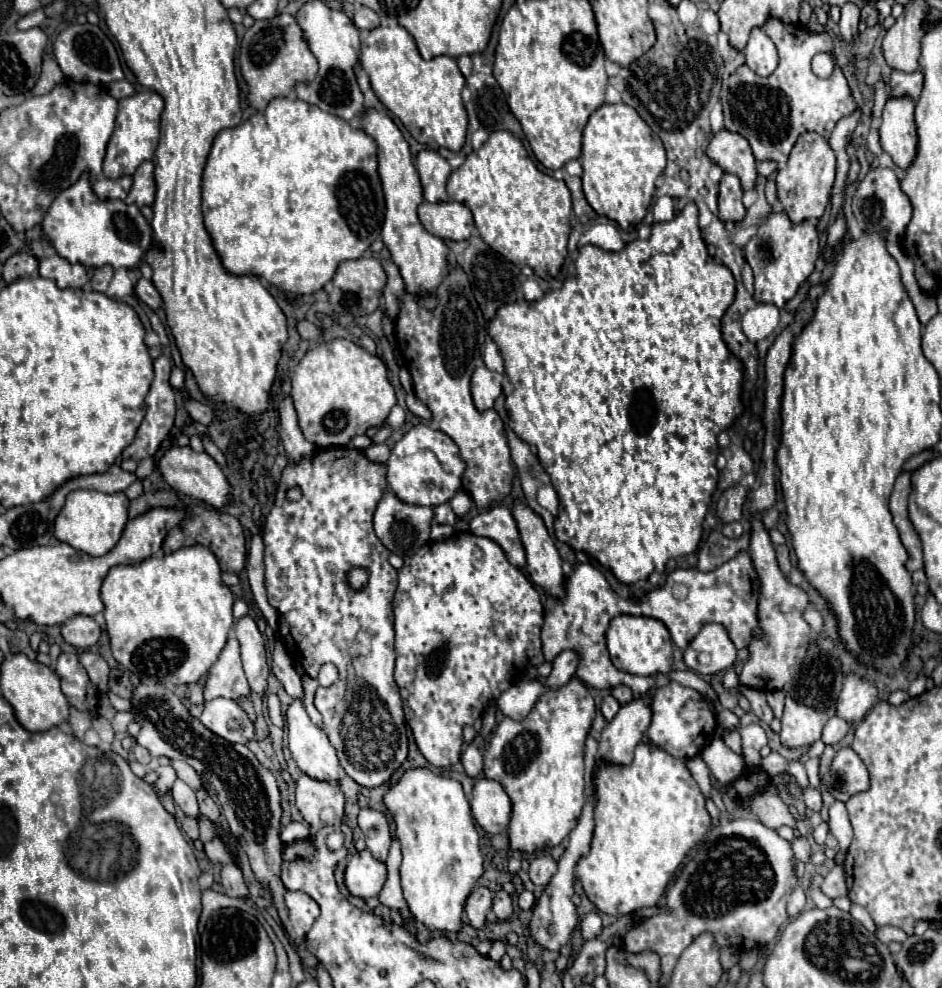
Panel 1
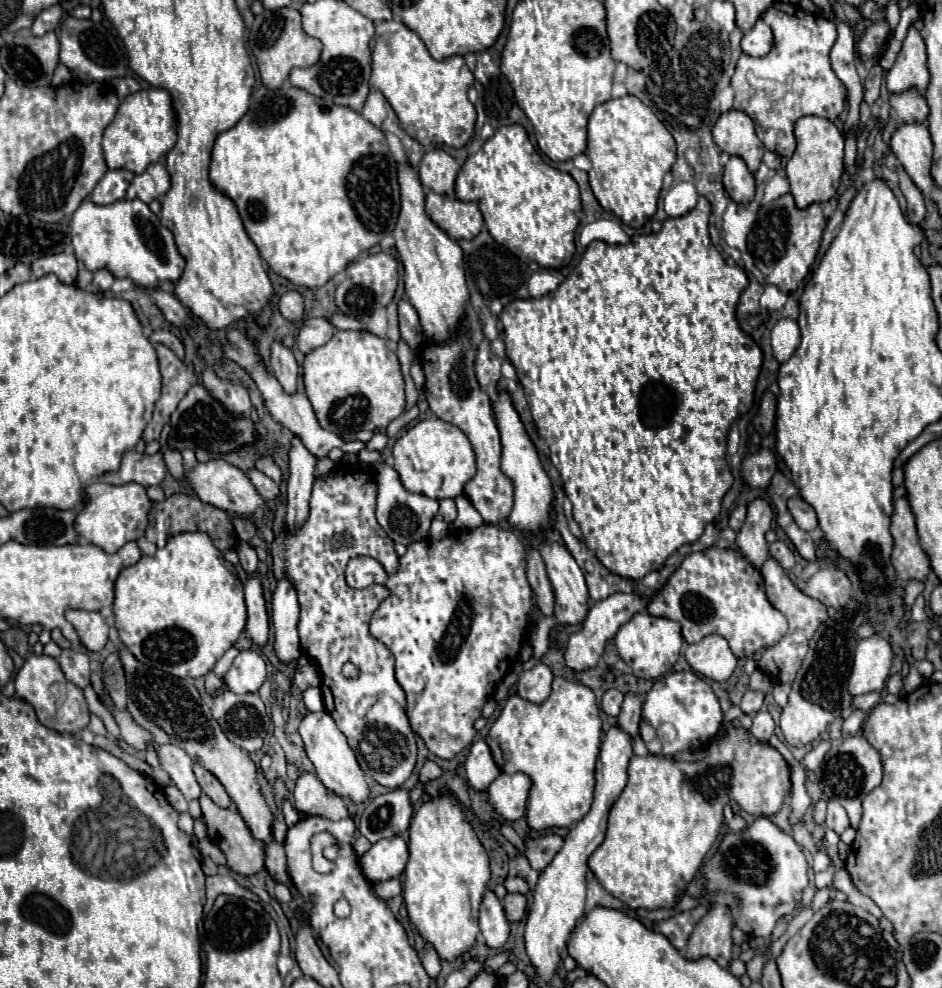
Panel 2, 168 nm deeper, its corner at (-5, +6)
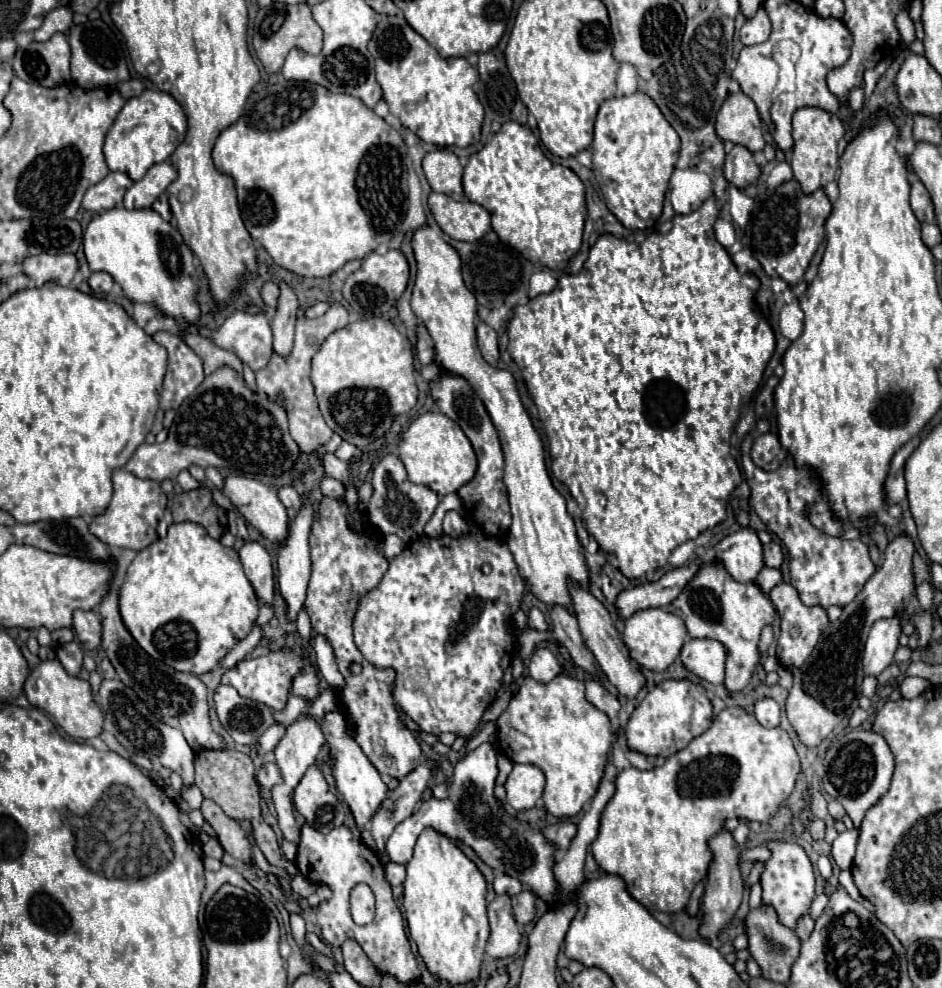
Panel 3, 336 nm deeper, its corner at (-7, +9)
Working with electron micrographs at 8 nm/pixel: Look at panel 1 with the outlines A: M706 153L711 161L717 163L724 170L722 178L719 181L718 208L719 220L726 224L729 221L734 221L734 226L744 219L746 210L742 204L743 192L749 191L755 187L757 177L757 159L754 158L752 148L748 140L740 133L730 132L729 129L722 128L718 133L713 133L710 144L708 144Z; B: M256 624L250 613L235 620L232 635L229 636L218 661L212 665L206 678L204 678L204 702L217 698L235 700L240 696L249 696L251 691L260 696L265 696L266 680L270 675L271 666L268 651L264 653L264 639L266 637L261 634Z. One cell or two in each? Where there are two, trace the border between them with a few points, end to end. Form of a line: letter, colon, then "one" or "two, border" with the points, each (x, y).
A: two, border (724, 172), (735, 174), (743, 191)
B: two, border (232, 635), (235, 636), (239, 645), (242, 667), (251, 690)

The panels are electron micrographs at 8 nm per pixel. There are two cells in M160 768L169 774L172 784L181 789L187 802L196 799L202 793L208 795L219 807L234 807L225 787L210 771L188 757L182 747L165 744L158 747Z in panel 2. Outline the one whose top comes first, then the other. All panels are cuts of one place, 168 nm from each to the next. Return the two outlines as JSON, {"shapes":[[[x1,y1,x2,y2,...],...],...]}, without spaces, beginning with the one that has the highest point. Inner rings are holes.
{"shapes":[[[165,744,158,747,160,768,169,774,172,784,181,789,187,802,201,795,201,787,193,774,194,760,188,757,182,747]],[[194,762,192,769,193,774,202,789,202,793,208,795,209,798,215,802,215,804,219,805,219,807,234,807,234,804,229,798,229,794,227,794,225,787,219,783,219,780,216,779,210,771,207,771,207,769,204,769,203,766,200,766,200,763,196,762]]]}

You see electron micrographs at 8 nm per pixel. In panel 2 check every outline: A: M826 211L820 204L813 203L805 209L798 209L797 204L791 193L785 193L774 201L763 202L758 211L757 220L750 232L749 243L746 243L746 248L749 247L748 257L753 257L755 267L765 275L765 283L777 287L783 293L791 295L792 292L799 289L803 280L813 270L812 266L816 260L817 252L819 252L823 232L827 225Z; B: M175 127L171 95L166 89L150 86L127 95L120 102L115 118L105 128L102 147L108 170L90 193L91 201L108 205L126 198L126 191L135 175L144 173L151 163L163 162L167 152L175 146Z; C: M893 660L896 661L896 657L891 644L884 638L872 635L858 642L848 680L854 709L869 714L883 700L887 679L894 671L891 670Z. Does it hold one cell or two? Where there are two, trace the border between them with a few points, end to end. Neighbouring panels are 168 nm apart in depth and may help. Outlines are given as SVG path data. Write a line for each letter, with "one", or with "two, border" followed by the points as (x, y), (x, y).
A: one
B: two, border (108, 170), (126, 168), (134, 175)
C: two, border (882, 693), (871, 691), (852, 697)

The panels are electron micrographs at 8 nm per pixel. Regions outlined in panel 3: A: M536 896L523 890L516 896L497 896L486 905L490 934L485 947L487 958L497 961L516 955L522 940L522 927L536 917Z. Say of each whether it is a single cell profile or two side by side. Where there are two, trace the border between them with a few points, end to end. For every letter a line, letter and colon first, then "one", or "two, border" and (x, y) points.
A: two, border (512, 897), (511, 908), (513, 917), (521, 927)

